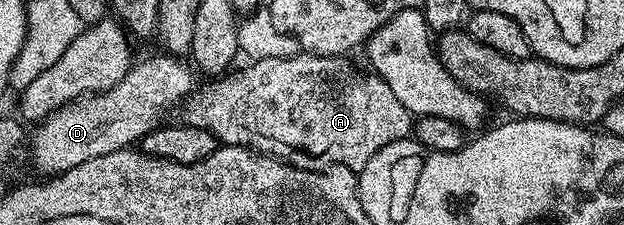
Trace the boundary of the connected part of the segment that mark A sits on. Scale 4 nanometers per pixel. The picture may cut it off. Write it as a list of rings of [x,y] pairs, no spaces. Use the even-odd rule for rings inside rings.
[[[306,52],[297,53],[291,58],[254,60],[244,70],[236,74],[228,73],[214,81],[217,83],[211,89],[196,91],[182,103],[181,111],[187,117],[184,118],[186,125],[205,128],[215,137],[216,143],[245,146],[302,170],[348,166],[350,170],[362,172],[365,164],[369,164],[379,150],[406,139],[412,133],[413,116],[405,104],[393,96],[393,88],[389,88],[389,84],[385,84],[378,74],[366,69],[358,70],[347,61],[343,56],[330,58]]]

